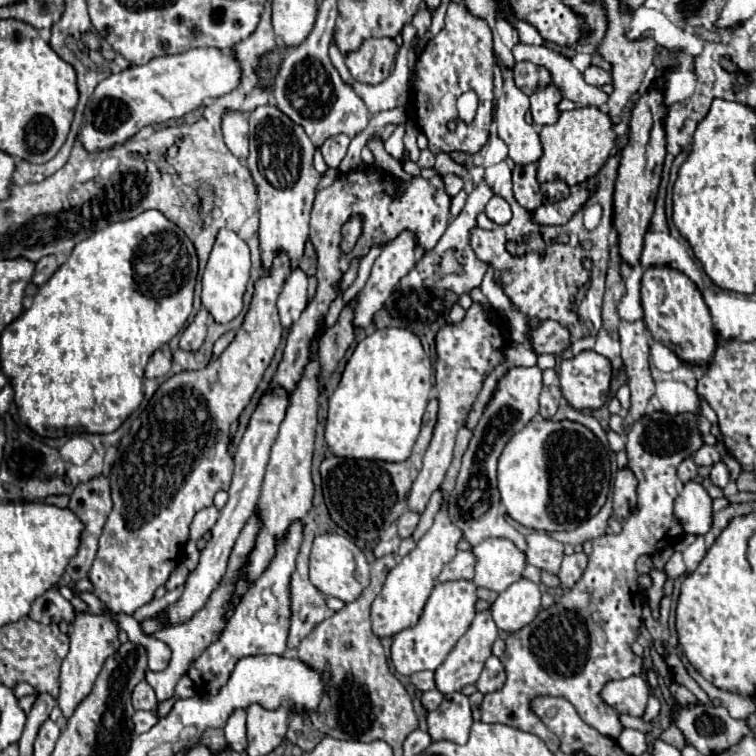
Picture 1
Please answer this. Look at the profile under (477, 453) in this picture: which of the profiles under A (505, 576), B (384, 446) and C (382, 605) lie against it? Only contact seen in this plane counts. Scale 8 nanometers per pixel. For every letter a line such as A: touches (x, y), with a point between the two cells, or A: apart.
A: touches (500, 536)
B: apart
C: touches (453, 522)

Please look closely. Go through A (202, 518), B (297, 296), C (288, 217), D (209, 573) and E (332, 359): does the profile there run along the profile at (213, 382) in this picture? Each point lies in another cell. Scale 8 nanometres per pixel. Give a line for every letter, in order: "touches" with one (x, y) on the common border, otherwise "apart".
A: touches (194, 516)
B: touches (277, 299)
C: touches (273, 259)
D: touches (232, 471)
E: apart

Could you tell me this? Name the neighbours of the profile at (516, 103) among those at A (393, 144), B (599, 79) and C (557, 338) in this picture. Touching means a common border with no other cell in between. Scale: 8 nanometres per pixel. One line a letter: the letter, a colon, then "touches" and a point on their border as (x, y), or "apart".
A: apart
B: apart
C: apart

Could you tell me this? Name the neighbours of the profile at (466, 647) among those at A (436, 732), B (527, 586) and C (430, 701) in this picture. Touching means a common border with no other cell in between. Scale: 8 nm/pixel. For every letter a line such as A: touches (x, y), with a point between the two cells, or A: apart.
A: touches (453, 692)
B: touches (494, 621)
C: touches (439, 691)

